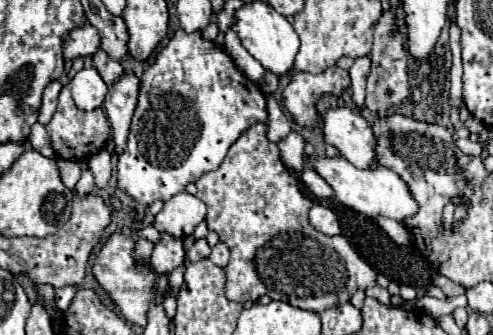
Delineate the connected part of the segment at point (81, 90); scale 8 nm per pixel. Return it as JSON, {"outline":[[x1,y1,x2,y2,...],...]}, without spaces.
{"outline":[[84,68,72,78,70,92,72,92,72,100,78,108,94,110,94,108,102,106,108,86,104,84,104,80,96,72,96,68]]}

